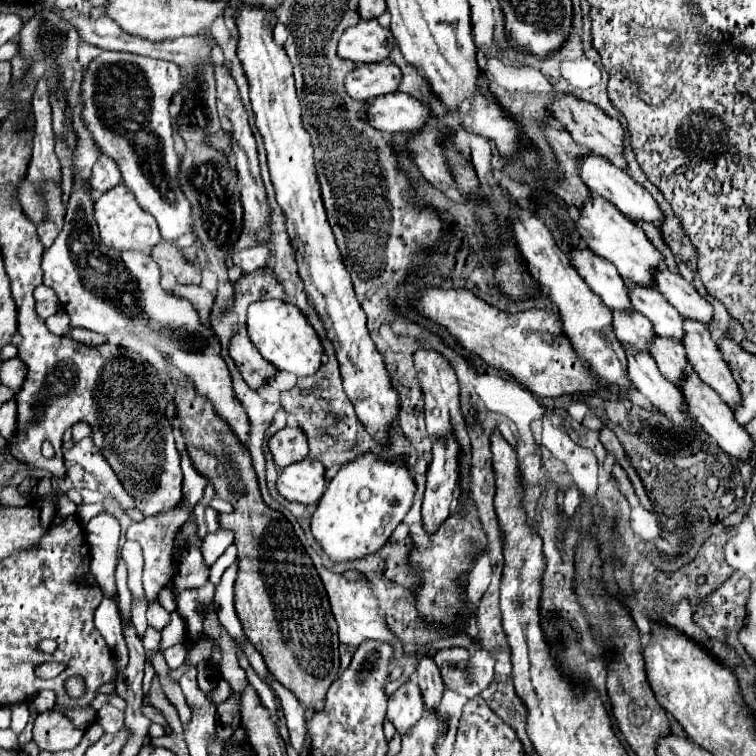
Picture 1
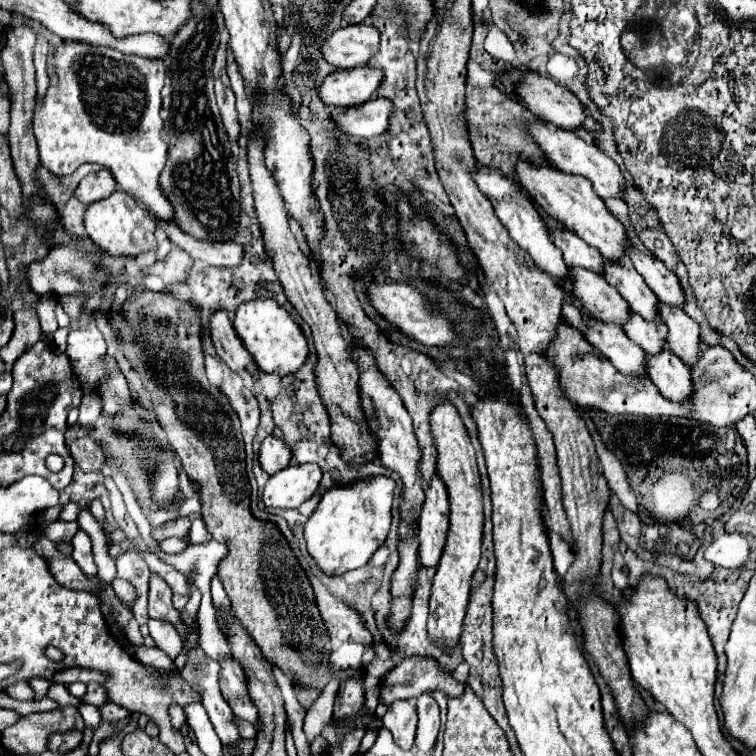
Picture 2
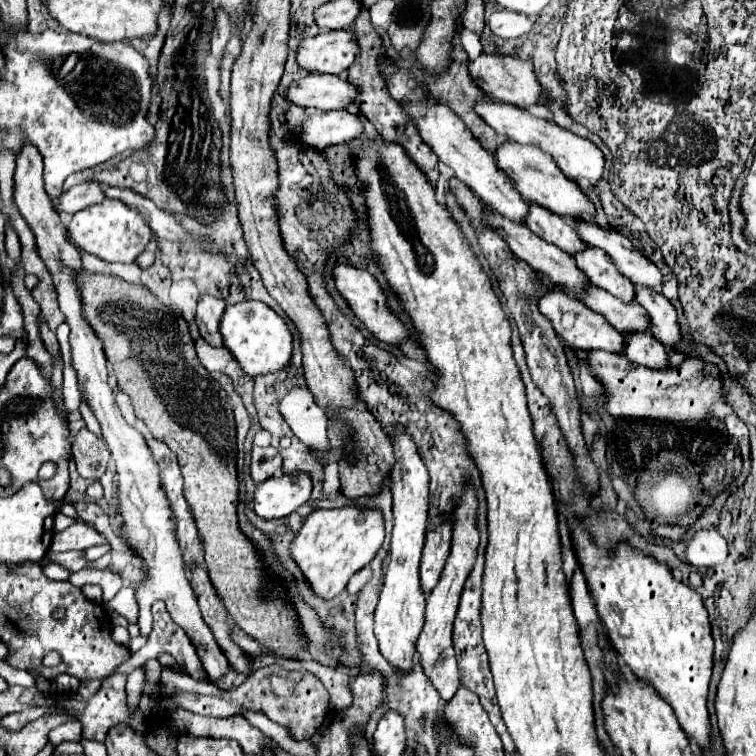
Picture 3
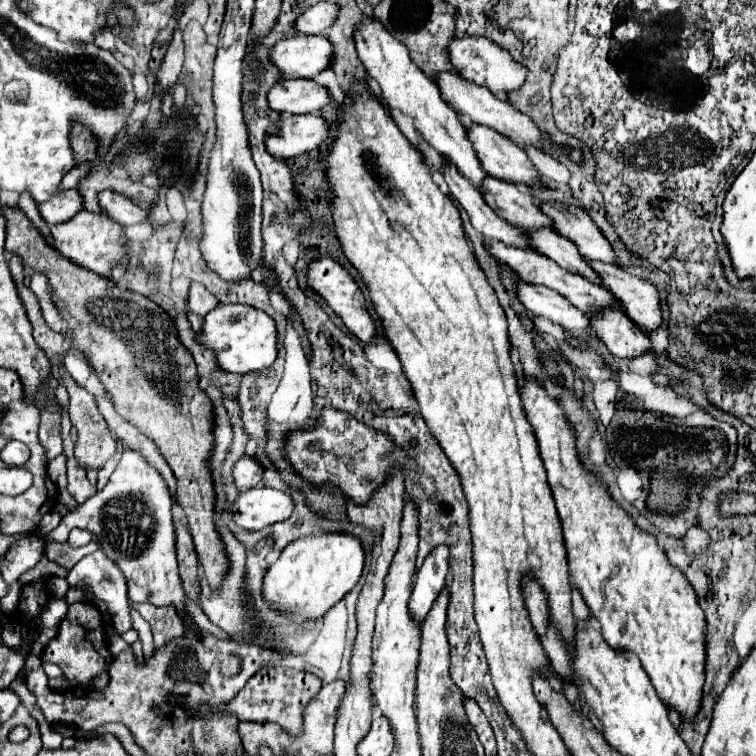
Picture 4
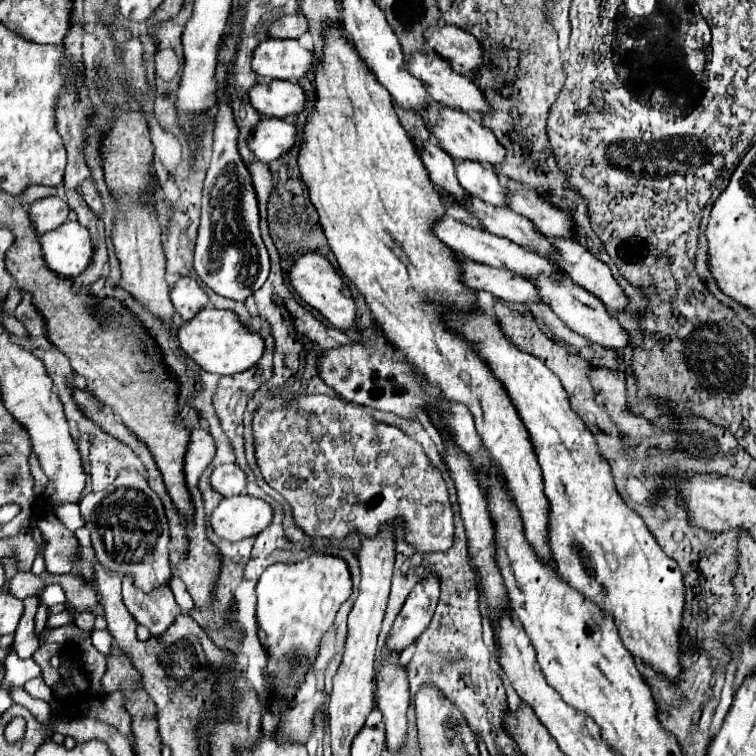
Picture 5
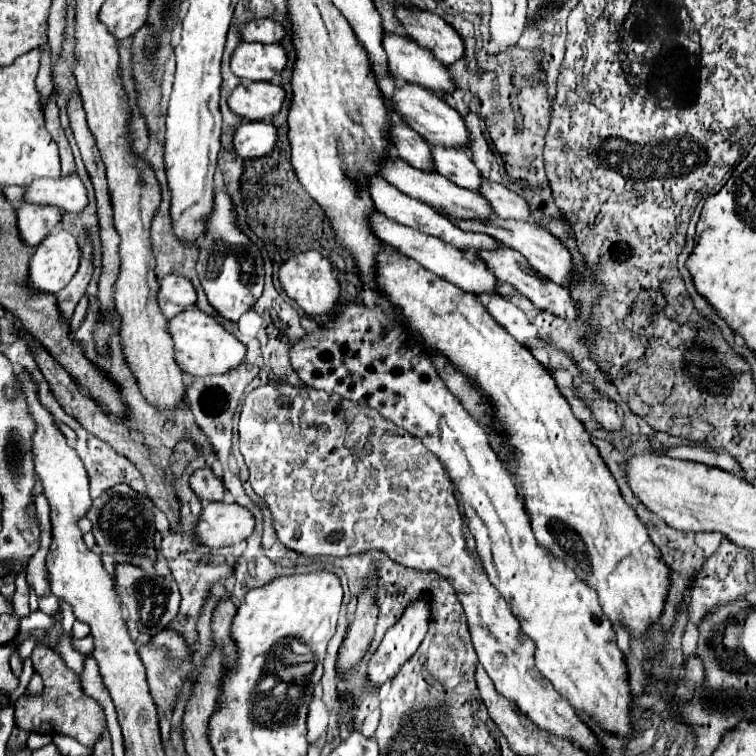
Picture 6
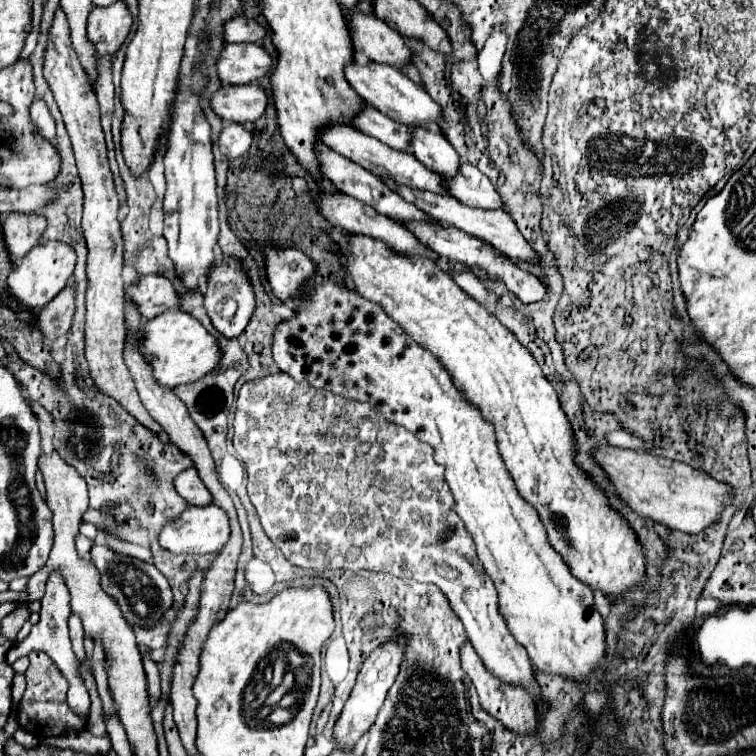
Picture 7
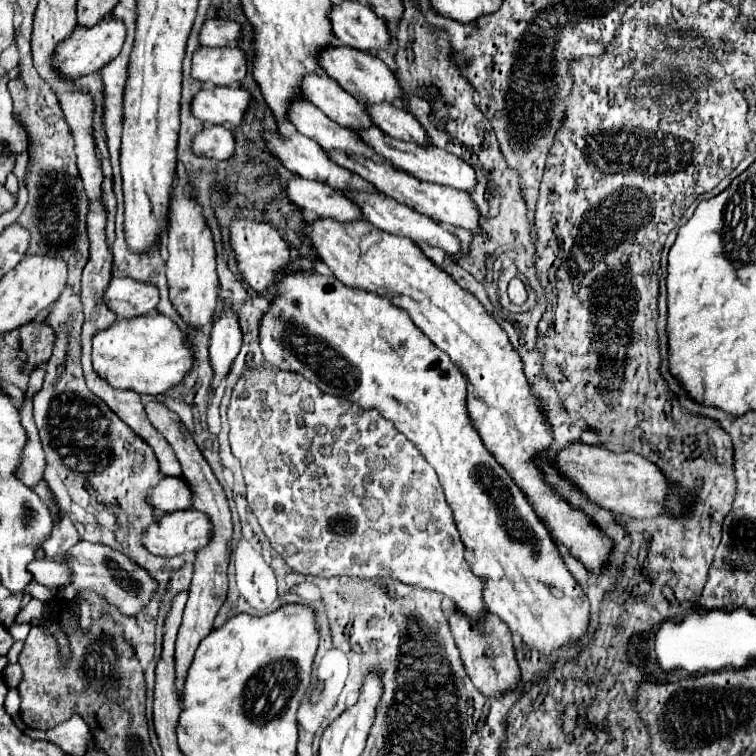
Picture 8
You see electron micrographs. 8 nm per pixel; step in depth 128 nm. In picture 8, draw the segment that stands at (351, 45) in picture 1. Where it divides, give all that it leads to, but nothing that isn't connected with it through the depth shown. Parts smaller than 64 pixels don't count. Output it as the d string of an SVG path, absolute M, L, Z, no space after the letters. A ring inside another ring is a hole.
M202 46L192 58L192 76L200 82L212 82L216 86L240 86L246 74L248 60L238 46Z

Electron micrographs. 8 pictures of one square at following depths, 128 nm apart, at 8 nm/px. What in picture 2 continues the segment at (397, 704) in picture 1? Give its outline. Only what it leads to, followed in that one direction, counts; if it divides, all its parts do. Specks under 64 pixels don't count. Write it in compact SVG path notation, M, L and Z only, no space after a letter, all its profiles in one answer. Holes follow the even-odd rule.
M396 700L388 706L384 714L384 728L388 728L394 736L394 742L410 750L416 738L416 704L412 700Z

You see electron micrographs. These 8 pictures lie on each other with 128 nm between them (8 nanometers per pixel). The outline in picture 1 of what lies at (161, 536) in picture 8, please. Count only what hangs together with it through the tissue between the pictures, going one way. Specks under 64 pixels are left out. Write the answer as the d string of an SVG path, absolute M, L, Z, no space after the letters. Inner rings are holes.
M302 460L288 468L282 468L278 478L278 492L302 504L316 504L326 490L324 466L318 460Z

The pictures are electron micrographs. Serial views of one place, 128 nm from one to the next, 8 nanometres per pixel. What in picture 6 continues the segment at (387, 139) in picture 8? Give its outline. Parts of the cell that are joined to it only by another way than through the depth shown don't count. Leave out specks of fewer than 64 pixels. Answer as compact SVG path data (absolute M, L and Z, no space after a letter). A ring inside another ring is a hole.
M484 180L484 192L480 194L492 204L492 208L496 208L496 216L524 220L524 222L532 220L528 202L522 196L518 196L514 190L506 188L504 184Z

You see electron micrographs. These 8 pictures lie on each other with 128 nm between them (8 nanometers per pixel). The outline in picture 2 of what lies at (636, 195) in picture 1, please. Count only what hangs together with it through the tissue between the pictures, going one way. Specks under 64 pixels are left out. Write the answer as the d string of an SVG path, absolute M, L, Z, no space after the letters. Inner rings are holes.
M532 124L528 128L528 132L536 140L536 144L540 146L540 150L546 154L546 158L550 160L552 166L556 166L558 170L562 170L566 174L574 174L574 176L588 178L594 184L596 194L600 198L618 198L618 200L624 200L624 194L626 194L626 178L622 176L618 164L612 158L608 158L598 146L584 142L574 132L554 130L550 126Z

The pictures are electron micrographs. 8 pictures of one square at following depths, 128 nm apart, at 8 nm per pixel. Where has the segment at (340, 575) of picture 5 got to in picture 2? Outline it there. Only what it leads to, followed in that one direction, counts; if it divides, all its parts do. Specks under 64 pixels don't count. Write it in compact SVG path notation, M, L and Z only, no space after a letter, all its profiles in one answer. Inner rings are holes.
M388 476L334 484L324 492L318 508L304 526L308 552L326 574L344 574L364 566L384 544L392 526L392 502L396 482Z

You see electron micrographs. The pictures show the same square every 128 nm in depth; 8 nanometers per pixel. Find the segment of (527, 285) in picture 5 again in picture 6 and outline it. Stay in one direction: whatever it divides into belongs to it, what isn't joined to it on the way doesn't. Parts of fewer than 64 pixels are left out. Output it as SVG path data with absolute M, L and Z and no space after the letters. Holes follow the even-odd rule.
M376 214L372 216L372 230L376 232L376 236L380 234L380 238L390 244L392 248L396 248L398 252L402 252L408 258L414 258L418 264L422 264L424 268L428 268L430 272L442 276L444 280L450 280L452 284L460 286L466 292L472 292L476 296L480 294L496 294L496 286L498 286L498 278L488 270L486 262L482 262L474 252L464 252L460 248L454 248L450 244L444 244L442 240L436 240L434 236L416 232L408 226L396 224L394 220L388 220L384 214Z

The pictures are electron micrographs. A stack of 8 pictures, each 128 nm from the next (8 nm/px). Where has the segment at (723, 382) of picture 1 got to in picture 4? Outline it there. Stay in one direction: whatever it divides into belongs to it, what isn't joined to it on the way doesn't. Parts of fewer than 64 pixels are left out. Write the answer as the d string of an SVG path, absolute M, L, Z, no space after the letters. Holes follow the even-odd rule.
M588 260L592 268L596 268L602 284L622 302L624 312L644 330L658 330L662 326L662 308L660 308L660 294L654 284L640 280L626 270L600 264L596 260Z

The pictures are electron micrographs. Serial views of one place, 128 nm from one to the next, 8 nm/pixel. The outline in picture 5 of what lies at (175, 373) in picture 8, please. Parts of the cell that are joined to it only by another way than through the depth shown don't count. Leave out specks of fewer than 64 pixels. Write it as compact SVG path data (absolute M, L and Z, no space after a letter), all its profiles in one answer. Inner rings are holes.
M214 306L202 308L190 322L186 322L186 326L182 326L178 332L178 340L180 340L182 350L200 368L204 368L206 372L222 374L222 376L244 372L256 366L256 362L264 354L264 338L258 332L244 326L236 312L218 310Z

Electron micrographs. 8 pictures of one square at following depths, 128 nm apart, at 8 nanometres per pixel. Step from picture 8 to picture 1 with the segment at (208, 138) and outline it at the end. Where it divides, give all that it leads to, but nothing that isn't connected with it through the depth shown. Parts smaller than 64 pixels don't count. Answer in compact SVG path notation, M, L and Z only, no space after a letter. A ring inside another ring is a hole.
M392 92L370 102L368 110L362 116L374 124L374 128L380 128L386 134L394 134L404 130L420 130L430 120L432 110L426 102L406 92Z

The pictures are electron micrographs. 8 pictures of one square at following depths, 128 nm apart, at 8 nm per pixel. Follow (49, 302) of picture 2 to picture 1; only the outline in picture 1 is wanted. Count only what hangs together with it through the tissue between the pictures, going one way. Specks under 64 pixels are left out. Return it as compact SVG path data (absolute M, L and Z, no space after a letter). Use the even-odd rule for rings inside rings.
M58 310L54 316L46 318L46 324L48 324L48 330L62 336L62 334L68 334L70 330L70 316L64 310Z

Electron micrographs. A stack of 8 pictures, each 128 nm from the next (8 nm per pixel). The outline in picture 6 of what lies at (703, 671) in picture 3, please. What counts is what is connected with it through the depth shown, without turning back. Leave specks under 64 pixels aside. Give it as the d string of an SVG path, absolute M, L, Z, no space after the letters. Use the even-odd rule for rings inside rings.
M400 254L378 256L378 288L392 298L392 304L400 308L406 316L408 326L422 336L426 348L444 354L458 370L468 374L468 378L488 396L496 408L496 420L508 434L508 444L516 450L516 460L512 462L512 474L516 488L524 498L528 508L532 530L540 546L548 548L554 558L564 560L580 580L596 590L598 600L610 622L620 624L630 634L640 640L648 638L648 630L660 620L664 612L664 602L670 592L672 570L660 558L660 550L652 544L644 524L630 508L610 474L606 462L602 460L598 448L592 444L584 424L572 414L570 404L560 394L550 372L532 356L532 352L514 340L478 302L474 294L456 288L448 280L428 272L412 258Z

